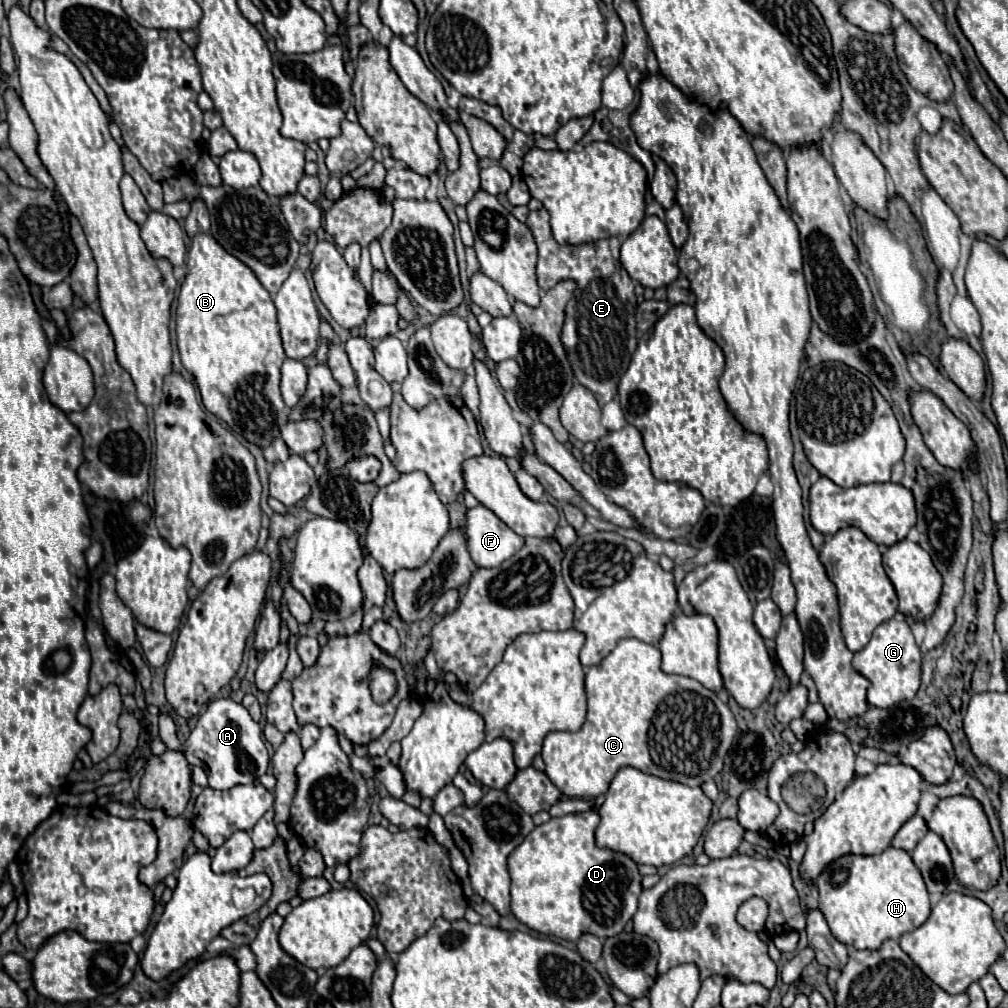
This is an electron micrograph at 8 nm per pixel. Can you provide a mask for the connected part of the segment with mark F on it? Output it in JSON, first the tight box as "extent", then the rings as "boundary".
{"extent":[467,506,523,568],"boundary":[[[477,506],[467,512],[467,546],[473,562],[481,568],[495,568],[523,548],[523,538],[501,522],[489,508]]]}

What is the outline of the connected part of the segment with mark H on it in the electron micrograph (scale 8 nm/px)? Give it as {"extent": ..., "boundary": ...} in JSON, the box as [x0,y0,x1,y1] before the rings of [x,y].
{"extent":[815,846,929,950],"boundary":[[[889,846],[881,854],[845,854],[831,862],[815,880],[821,912],[833,936],[853,948],[877,950],[883,940],[899,940],[929,918],[929,894],[909,852]]]}

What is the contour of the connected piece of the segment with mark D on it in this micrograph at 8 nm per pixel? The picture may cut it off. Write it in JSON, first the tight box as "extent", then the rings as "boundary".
{"extent":[511,810,641,940],"boundary":[[[595,810],[551,818],[549,822],[537,826],[511,852],[511,912],[521,924],[529,926],[535,932],[563,940],[577,940],[585,932],[595,934],[597,938],[611,938],[625,928],[625,924],[637,910],[637,898],[641,894],[641,874],[637,872],[637,864],[625,854],[595,846],[593,832],[597,824],[599,814]]]}

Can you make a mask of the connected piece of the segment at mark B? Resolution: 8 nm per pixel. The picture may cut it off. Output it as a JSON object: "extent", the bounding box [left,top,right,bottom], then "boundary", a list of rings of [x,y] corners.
{"extent":[177,234,287,448],"boundary":[[[197,234],[191,240],[187,254],[189,274],[181,284],[179,306],[177,306],[177,346],[181,362],[201,392],[203,406],[207,412],[221,418],[235,434],[247,442],[267,448],[279,436],[279,422],[287,420],[287,406],[281,398],[281,364],[287,358],[281,346],[277,328],[277,310],[269,292],[261,286],[257,276],[235,256],[225,252],[211,234]]]}

